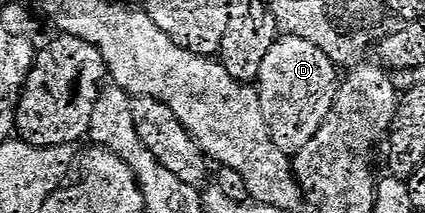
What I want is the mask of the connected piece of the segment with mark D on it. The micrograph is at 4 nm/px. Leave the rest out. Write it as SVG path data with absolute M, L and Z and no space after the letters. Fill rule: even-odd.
M282 35L268 49L256 80L256 90L272 141L287 153L296 153L316 137L338 96L339 68L312 41Z

